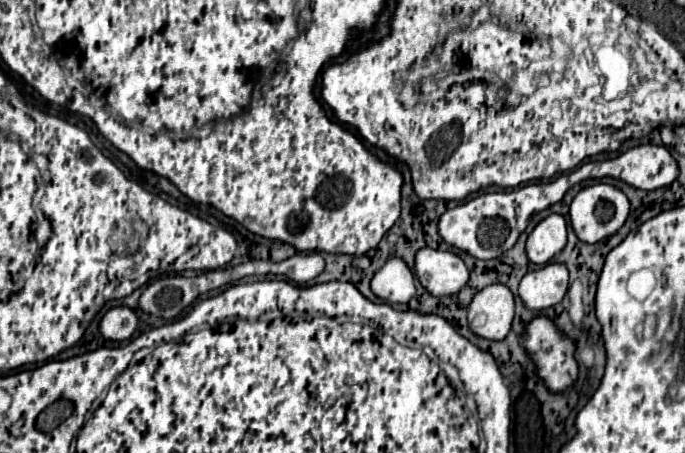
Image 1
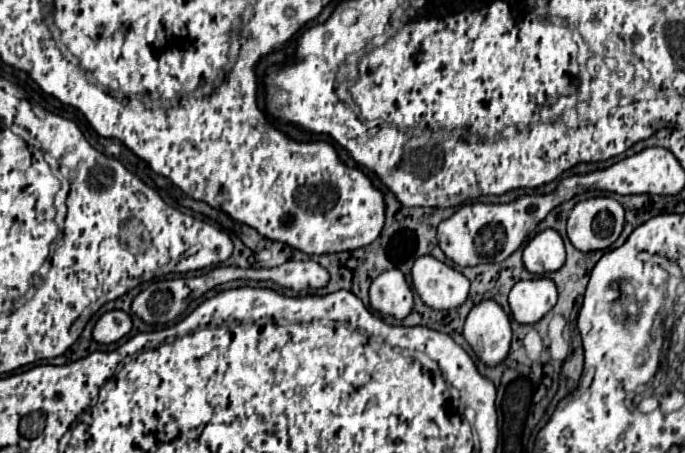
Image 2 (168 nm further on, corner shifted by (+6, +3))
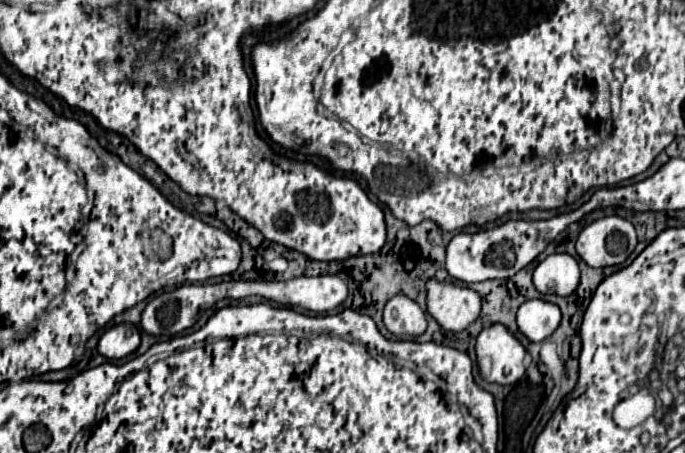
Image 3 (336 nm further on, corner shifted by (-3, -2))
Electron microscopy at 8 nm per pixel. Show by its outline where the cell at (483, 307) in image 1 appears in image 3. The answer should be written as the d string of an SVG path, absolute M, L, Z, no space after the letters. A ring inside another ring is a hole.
M493 323L477 335L477 367L485 381L511 385L525 373L525 349L519 339L501 323Z

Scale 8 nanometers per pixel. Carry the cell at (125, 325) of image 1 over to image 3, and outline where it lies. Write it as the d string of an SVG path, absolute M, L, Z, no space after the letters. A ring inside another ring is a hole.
M133 323L109 327L99 339L99 353L109 359L121 359L139 347L139 329Z

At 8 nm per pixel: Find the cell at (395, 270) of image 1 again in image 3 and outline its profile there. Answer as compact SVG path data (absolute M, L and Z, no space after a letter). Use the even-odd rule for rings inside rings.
M397 293L387 301L383 323L395 335L421 335L427 329L425 311L403 293Z

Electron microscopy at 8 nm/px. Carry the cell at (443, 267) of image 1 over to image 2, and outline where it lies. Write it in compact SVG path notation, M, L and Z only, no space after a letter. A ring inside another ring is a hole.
M420 256L412 266L412 284L422 302L434 310L454 310L468 298L468 278L438 262L432 256Z

